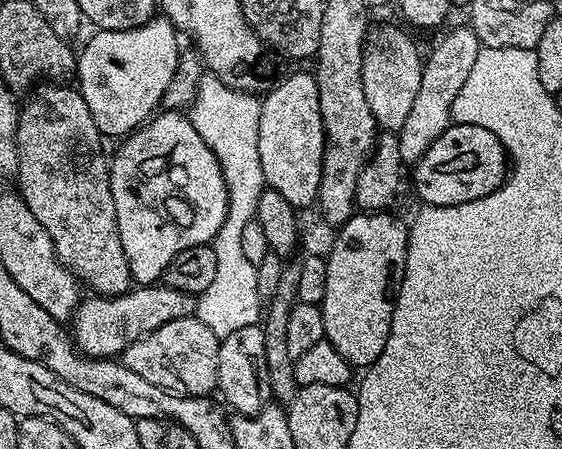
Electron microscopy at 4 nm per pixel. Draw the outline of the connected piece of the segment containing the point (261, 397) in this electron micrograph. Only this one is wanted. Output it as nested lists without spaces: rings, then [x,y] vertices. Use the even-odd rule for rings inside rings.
[[[258,323],[244,326],[220,339],[217,354],[217,392],[218,395],[223,395],[222,403],[232,413],[241,416],[255,416],[272,403],[269,366],[265,363],[265,334]]]

